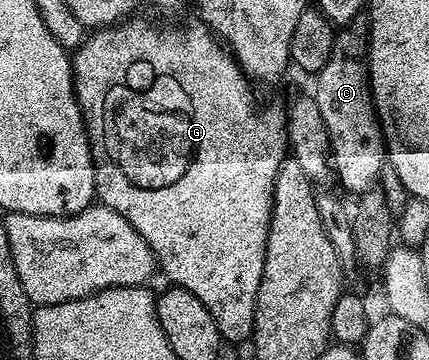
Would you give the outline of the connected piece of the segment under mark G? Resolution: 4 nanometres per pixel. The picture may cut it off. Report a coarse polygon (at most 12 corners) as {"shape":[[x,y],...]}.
{"shape":[[206,24],[73,52],[98,203],[250,341],[282,107]]}

